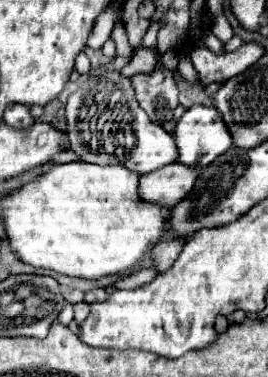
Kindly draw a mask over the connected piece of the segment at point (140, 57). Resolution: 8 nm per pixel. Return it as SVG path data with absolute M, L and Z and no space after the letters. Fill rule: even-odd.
M139 48L133 52L129 64L121 70L121 74L135 76L135 74L151 74L157 68L159 52L157 48Z

